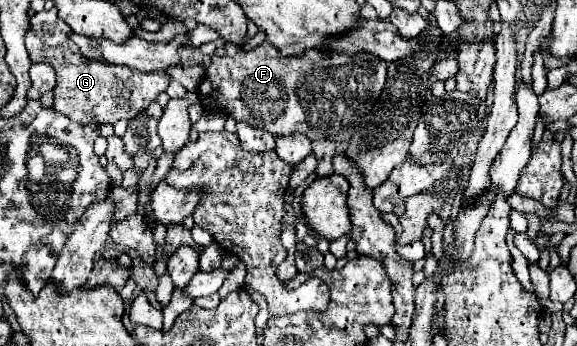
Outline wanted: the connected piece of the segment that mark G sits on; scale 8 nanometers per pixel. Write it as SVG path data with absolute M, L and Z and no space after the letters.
M31 28L25 34L25 44L31 62L45 62L55 68L57 84L53 90L53 108L75 120L77 124L115 124L117 120L131 120L139 112L143 112L161 92L165 92L169 84L167 72L145 74L129 70L127 66L109 64L105 60L89 60L71 40L55 48L43 46L41 40L31 32Z

